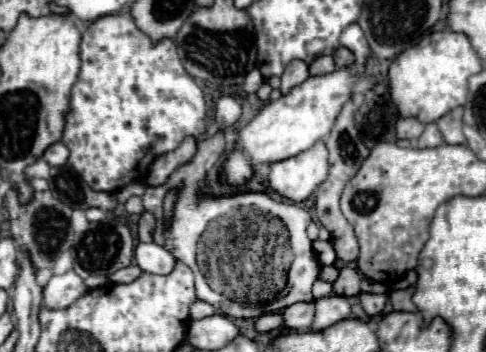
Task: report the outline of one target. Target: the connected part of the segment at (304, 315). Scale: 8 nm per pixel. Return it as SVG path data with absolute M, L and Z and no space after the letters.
M298 302L284 312L284 326L290 330L310 330L314 320L314 302Z

